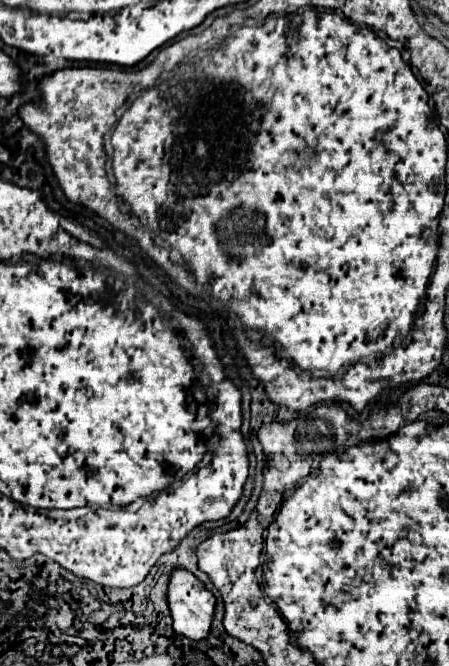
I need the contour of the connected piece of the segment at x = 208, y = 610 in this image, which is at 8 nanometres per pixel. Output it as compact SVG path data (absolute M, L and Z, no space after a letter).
M174 568L168 580L168 608L174 630L186 638L202 640L210 632L216 598L186 568Z

